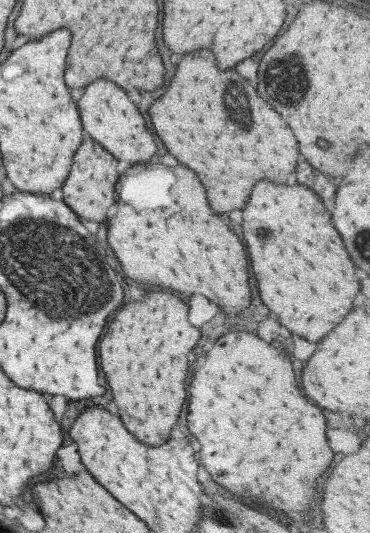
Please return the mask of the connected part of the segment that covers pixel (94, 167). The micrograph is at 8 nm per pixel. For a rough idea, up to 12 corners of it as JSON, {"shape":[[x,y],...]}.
{"shape":[[91,138],[61,190],[81,218],[104,222],[117,200],[117,160]]}

